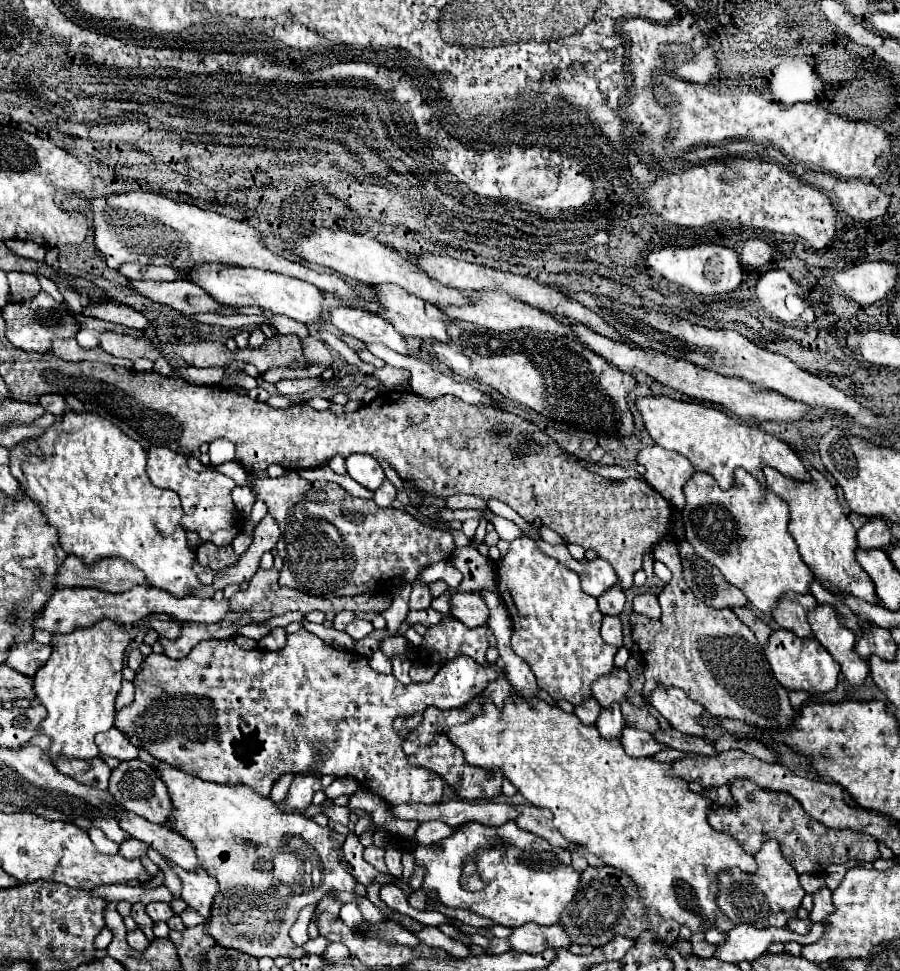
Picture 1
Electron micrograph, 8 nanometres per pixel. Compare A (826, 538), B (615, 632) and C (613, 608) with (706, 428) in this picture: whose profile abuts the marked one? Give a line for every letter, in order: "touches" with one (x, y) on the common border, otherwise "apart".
A: touches (784, 475)
B: apart
C: apart

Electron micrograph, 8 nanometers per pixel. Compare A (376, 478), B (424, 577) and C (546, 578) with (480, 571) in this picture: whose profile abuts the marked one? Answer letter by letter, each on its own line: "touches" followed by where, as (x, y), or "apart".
A: apart
B: touches (460, 573)
C: touches (496, 577)

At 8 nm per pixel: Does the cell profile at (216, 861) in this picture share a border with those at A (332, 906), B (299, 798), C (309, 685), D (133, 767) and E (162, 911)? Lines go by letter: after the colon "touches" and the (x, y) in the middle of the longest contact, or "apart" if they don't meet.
A: touches (332, 897)
B: touches (287, 812)
C: touches (214, 781)
D: touches (167, 792)
E: apart

